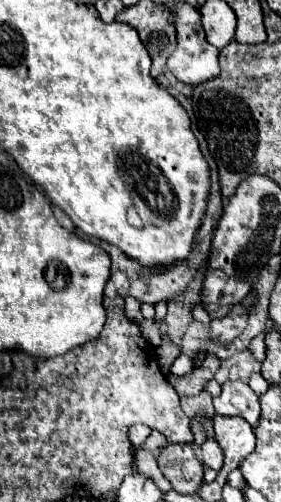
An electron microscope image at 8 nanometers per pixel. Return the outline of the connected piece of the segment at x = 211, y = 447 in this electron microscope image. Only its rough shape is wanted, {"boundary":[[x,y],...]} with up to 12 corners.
{"boundary":[[213,436],[201,444],[205,468],[221,470],[223,452]]}

